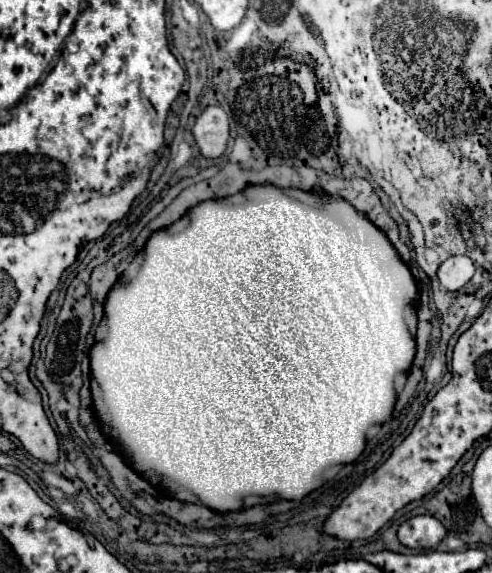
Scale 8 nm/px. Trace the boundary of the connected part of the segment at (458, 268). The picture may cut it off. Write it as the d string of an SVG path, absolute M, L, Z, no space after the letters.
M450 256L438 268L438 280L448 290L460 290L474 276L474 262L468 256Z

